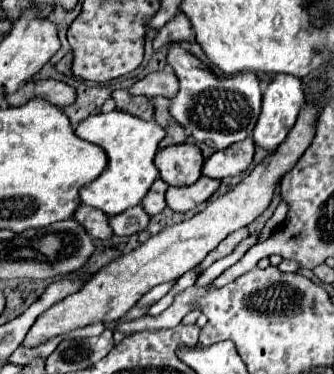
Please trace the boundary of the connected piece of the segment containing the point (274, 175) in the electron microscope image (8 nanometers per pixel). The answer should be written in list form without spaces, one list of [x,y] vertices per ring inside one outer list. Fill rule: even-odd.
[[[305,106],[299,114],[295,126],[291,128],[285,142],[265,158],[259,166],[253,168],[251,174],[243,178],[241,184],[237,184],[233,190],[229,190],[225,196],[213,200],[203,212],[195,214],[191,220],[185,220],[181,224],[175,224],[171,228],[165,228],[163,232],[151,236],[147,242],[143,242],[133,252],[109,262],[103,266],[83,288],[81,292],[75,292],[49,308],[49,312],[43,312],[31,330],[27,332],[25,340],[21,342],[21,348],[37,348],[45,344],[47,340],[73,332],[77,328],[85,328],[89,324],[115,324],[123,314],[129,312],[129,308],[153,286],[163,282],[173,282],[181,278],[185,272],[195,268],[205,254],[209,254],[223,238],[227,238],[229,232],[235,232],[237,228],[243,228],[251,224],[263,210],[269,206],[275,184],[281,180],[289,168],[299,160],[299,156],[307,150],[311,138],[313,138],[313,124],[317,118],[317,108]]]

